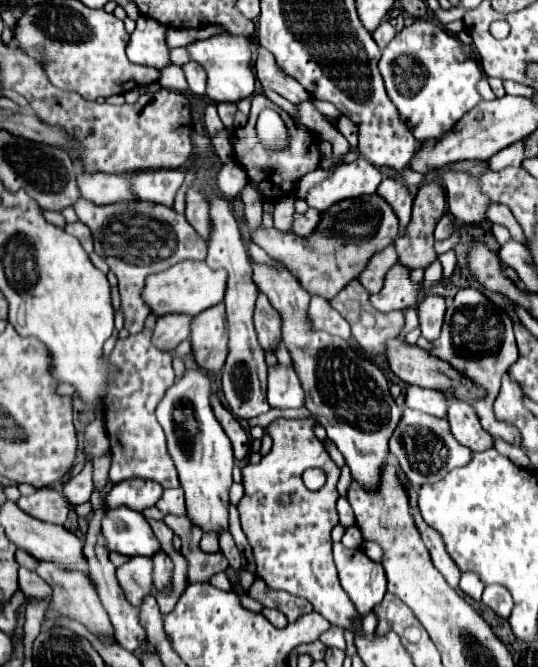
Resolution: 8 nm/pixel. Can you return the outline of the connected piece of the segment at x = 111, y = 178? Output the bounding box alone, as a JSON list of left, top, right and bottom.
[77,173,131,203]

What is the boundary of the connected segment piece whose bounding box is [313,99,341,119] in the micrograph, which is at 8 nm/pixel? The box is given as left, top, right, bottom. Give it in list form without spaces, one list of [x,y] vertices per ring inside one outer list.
[[[313,101],[313,105],[327,117],[327,119],[337,119],[341,113],[339,113],[339,109],[333,105],[333,103],[325,103],[325,101]]]

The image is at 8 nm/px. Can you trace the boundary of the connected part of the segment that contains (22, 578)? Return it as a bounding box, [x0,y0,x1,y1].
[19,567,51,597]

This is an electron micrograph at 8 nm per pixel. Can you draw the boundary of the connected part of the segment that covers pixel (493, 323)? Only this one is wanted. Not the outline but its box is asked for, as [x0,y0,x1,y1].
[429,289,519,445]

